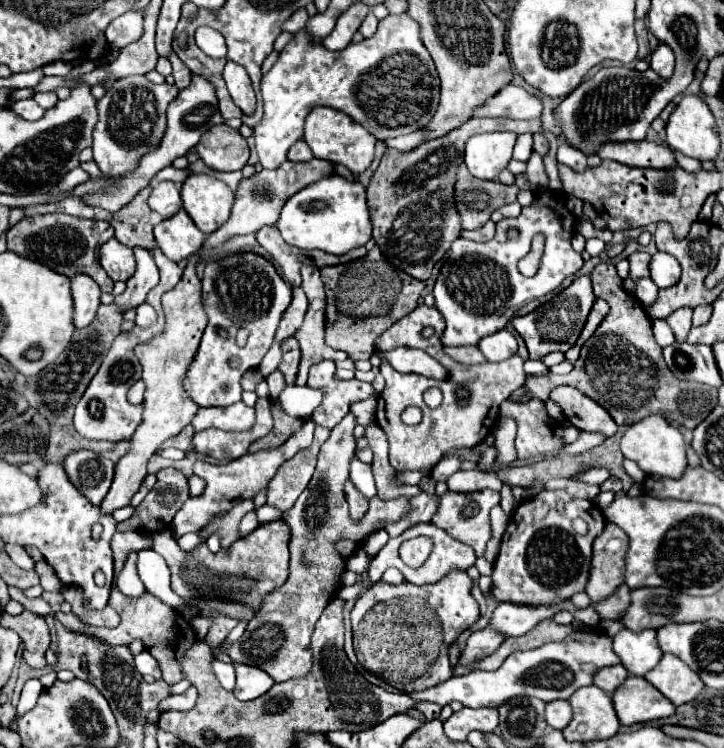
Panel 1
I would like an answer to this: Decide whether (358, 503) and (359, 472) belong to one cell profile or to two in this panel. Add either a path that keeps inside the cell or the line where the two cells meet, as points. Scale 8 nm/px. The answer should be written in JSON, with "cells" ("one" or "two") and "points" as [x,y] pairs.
{"cells":"two","points":[[349,480],[354,484],[354,487],[357,488],[357,490],[362,495],[365,495],[369,500]]}

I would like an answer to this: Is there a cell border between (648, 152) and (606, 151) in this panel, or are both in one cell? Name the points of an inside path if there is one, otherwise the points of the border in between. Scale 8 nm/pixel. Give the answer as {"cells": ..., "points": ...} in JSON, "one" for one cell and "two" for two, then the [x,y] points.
{"cells":"one","points":[[627,154]]}

